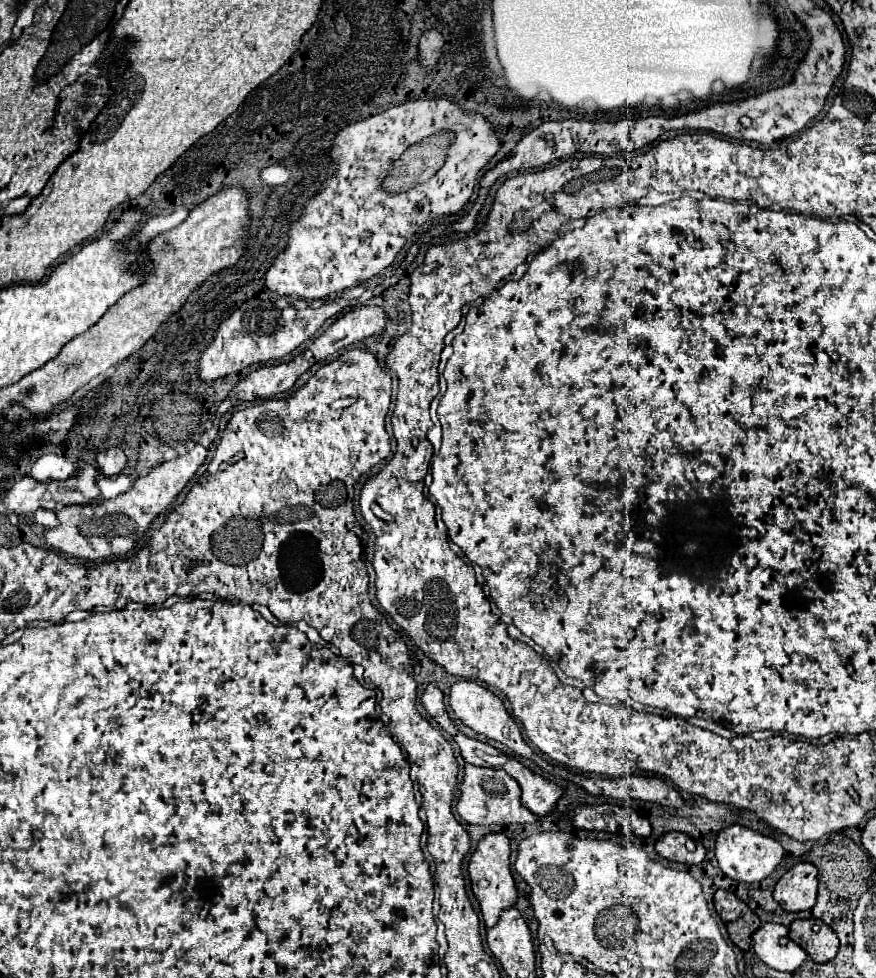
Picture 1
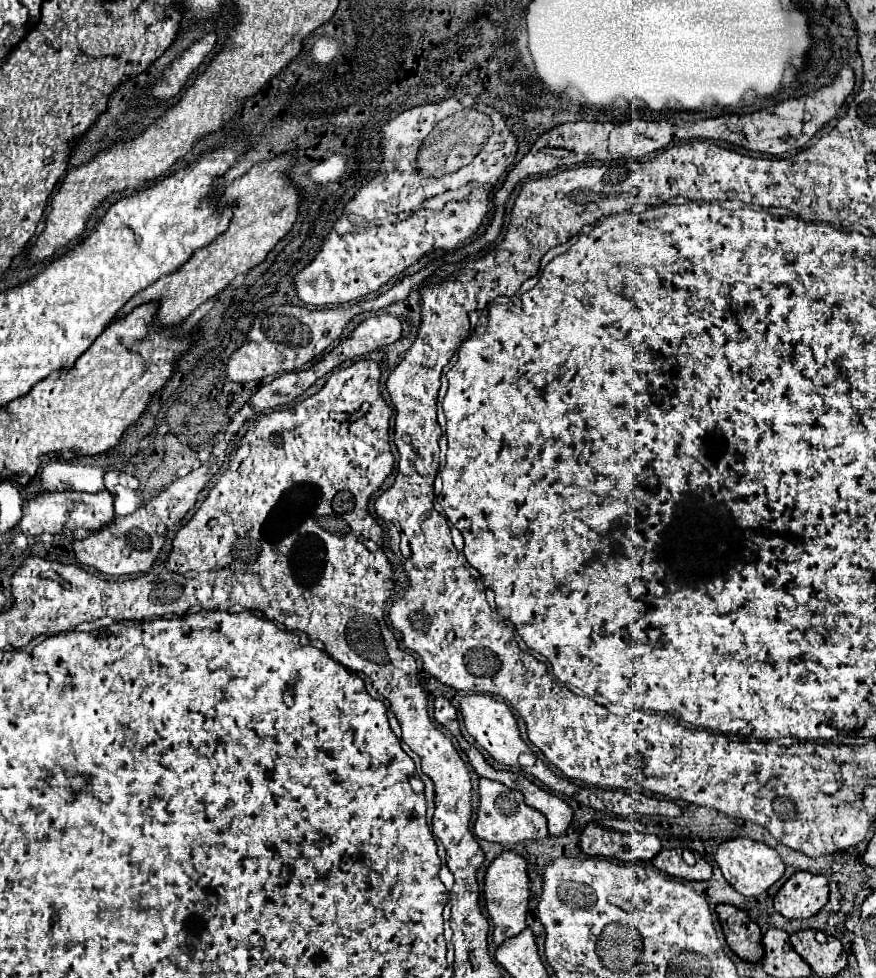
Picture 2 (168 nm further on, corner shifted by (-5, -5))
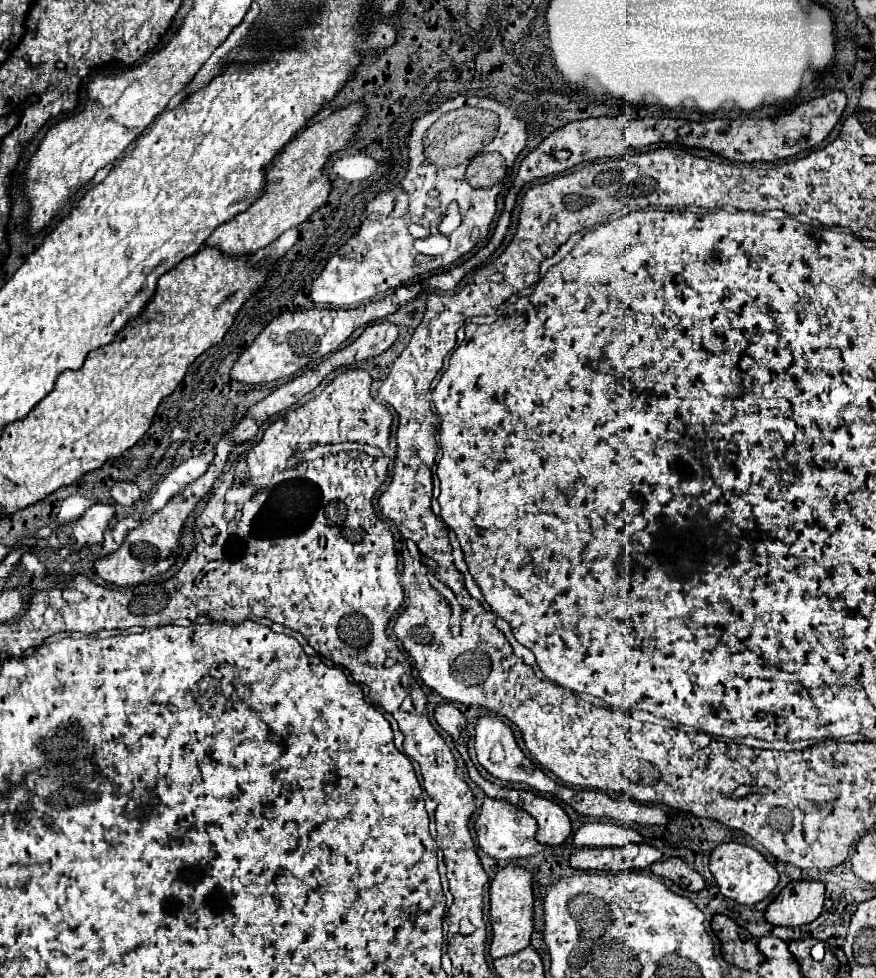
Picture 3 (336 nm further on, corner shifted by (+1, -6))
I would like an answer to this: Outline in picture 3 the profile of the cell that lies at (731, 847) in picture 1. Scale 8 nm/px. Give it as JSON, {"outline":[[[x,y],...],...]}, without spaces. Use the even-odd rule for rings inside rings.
{"outline":[[[727,842],[727,844],[719,844],[709,858],[709,868],[719,884],[719,890],[723,896],[739,902],[739,904],[747,904],[753,906],[757,902],[761,902],[765,896],[769,896],[769,892],[777,886],[779,882],[779,874],[775,870],[775,866],[771,862],[765,860],[765,856],[761,852],[757,852],[755,848],[749,848],[745,844],[737,844],[737,842]]]}

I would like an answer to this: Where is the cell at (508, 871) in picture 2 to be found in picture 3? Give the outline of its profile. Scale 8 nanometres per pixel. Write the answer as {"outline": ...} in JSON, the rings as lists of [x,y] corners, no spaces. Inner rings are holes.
{"outline":[[[507,864],[505,868],[499,868],[495,878],[489,886],[489,922],[493,928],[493,940],[491,940],[491,958],[501,958],[515,954],[529,946],[529,938],[533,932],[533,888],[531,888],[531,874],[515,864]]]}

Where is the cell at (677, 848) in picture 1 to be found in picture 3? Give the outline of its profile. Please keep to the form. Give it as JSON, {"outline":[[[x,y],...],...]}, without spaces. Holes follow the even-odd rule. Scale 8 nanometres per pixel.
{"outline":[[[669,858],[663,862],[655,862],[651,866],[651,872],[663,878],[669,878],[681,888],[687,888],[691,892],[699,892],[705,886],[703,876],[693,866],[689,866],[683,858]]]}

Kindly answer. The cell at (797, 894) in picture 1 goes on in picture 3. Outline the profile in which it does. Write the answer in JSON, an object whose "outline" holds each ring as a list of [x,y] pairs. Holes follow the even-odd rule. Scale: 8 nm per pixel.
{"outline":[[[815,880],[789,882],[767,906],[765,918],[775,926],[803,926],[813,922],[825,900],[825,884]]]}

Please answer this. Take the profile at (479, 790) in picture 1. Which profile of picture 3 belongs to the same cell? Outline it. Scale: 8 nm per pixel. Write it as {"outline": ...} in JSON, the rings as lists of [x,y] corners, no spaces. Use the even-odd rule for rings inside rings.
{"outline":[[[485,798],[481,812],[475,820],[475,832],[477,832],[477,844],[481,850],[497,860],[511,860],[511,858],[525,858],[539,854],[545,846],[535,840],[537,822],[531,814],[525,814],[525,810],[517,810],[511,802],[499,800],[499,798]]]}

